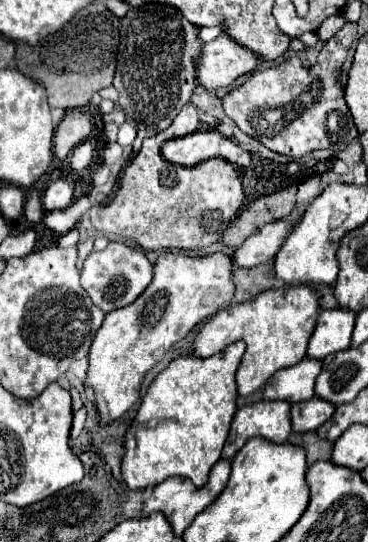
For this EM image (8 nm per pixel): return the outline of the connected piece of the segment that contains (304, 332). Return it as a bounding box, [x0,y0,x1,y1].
[193,286,317,396]

